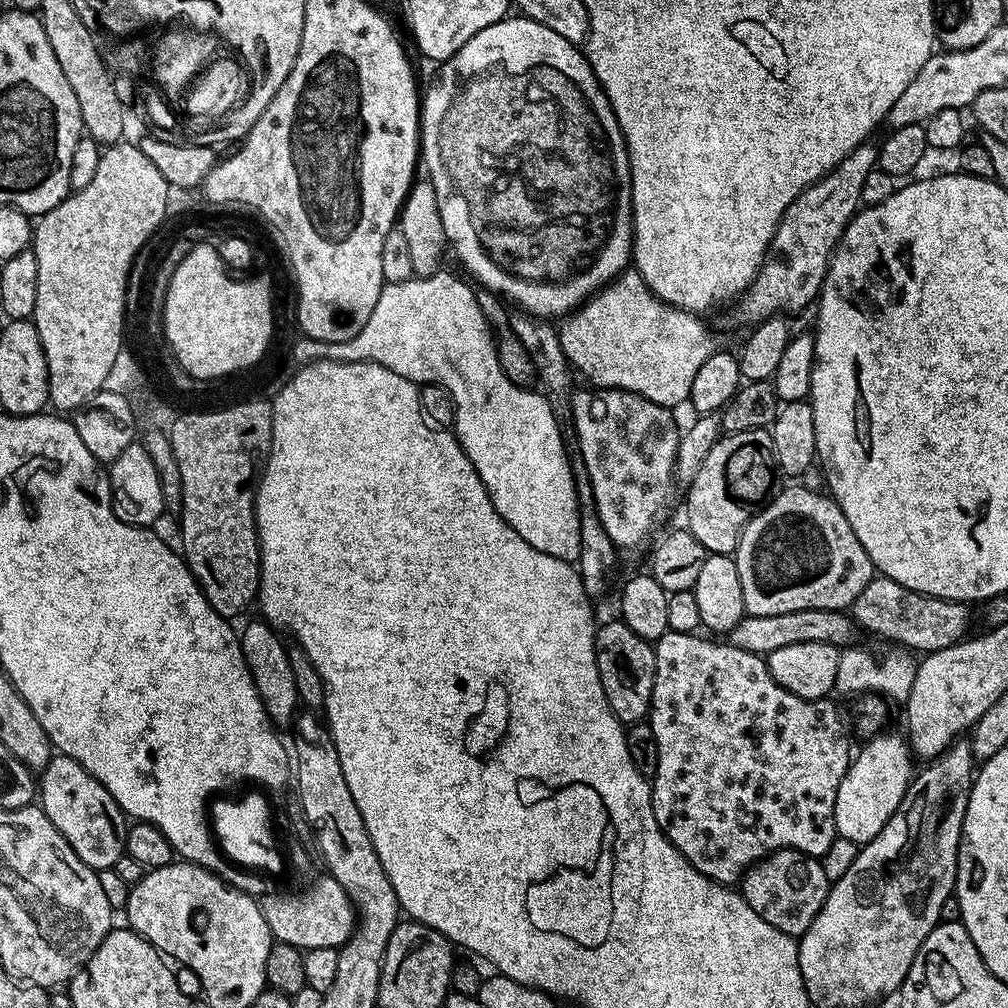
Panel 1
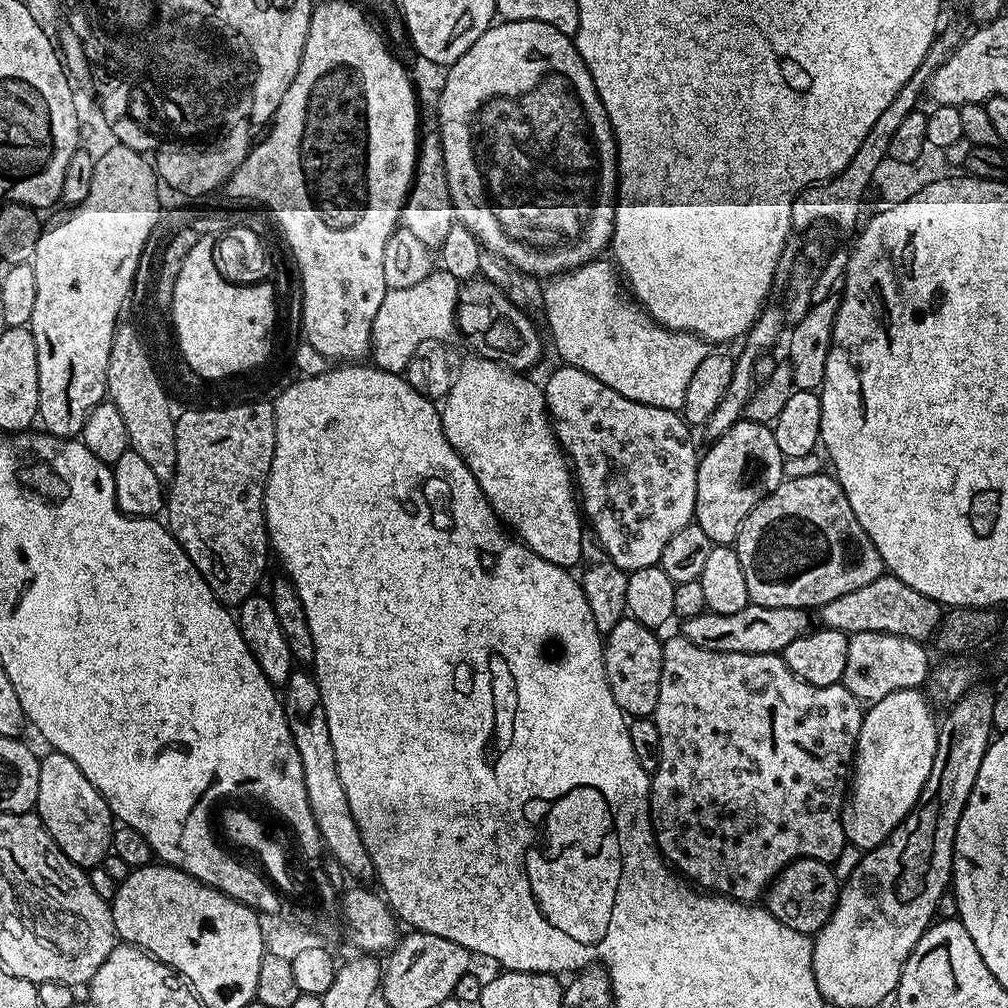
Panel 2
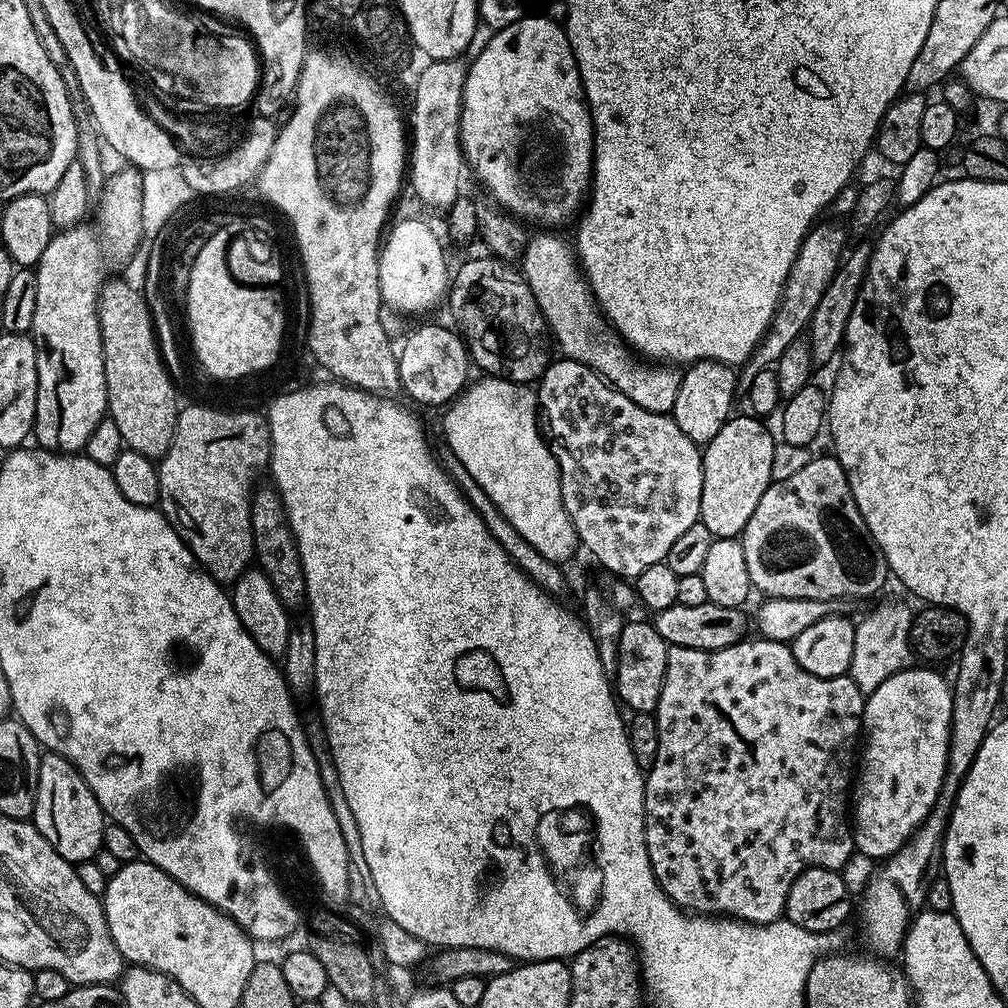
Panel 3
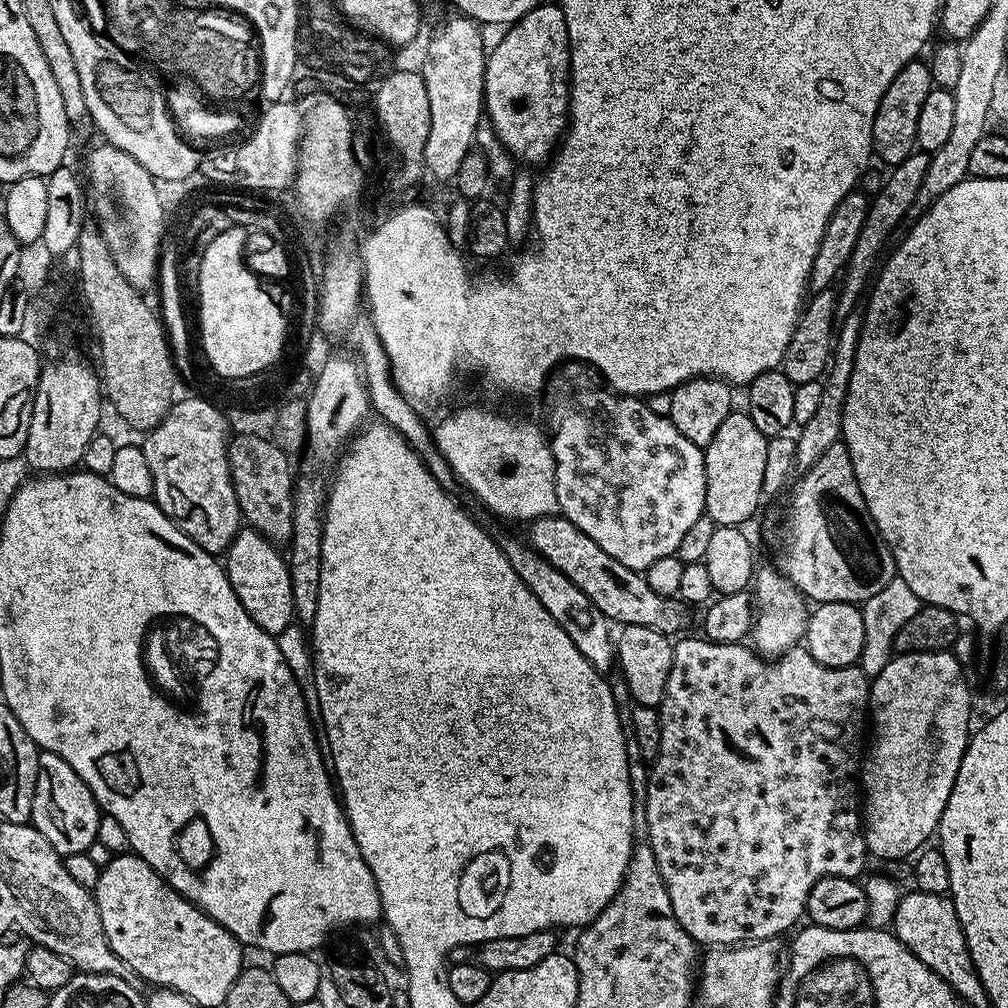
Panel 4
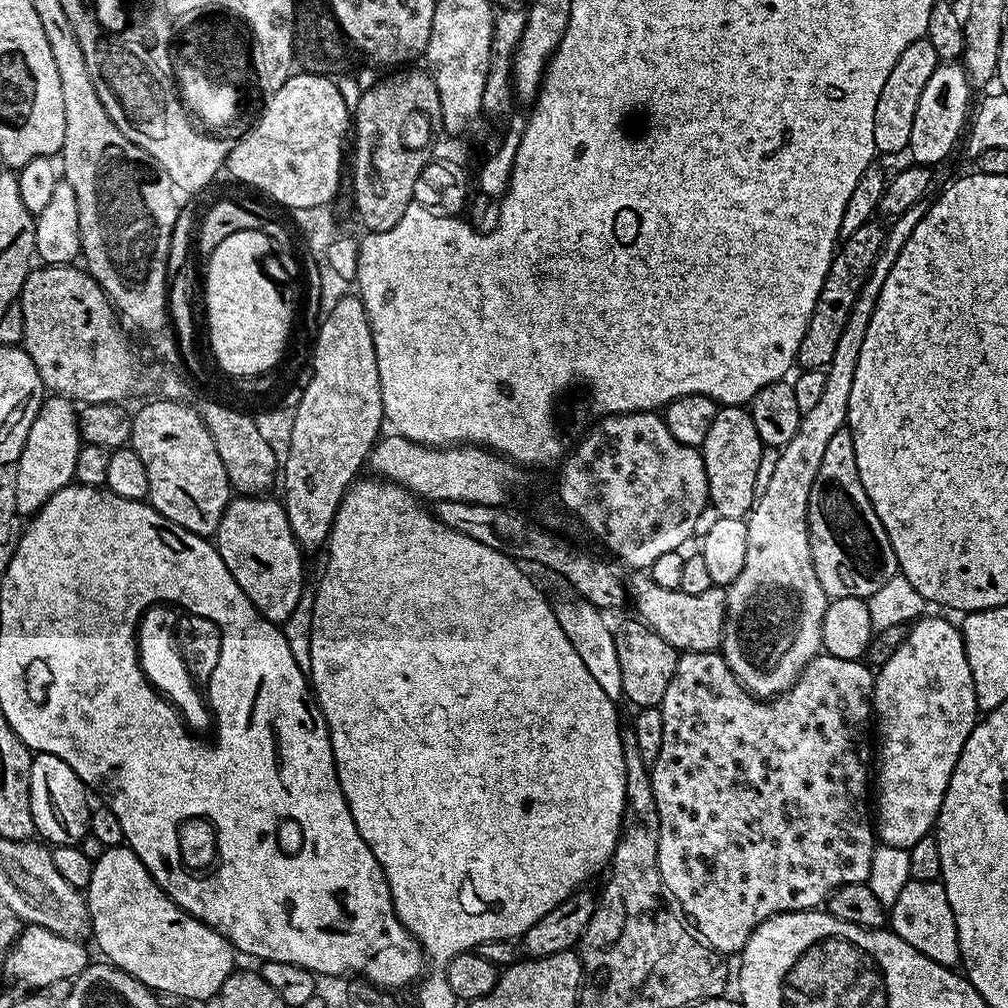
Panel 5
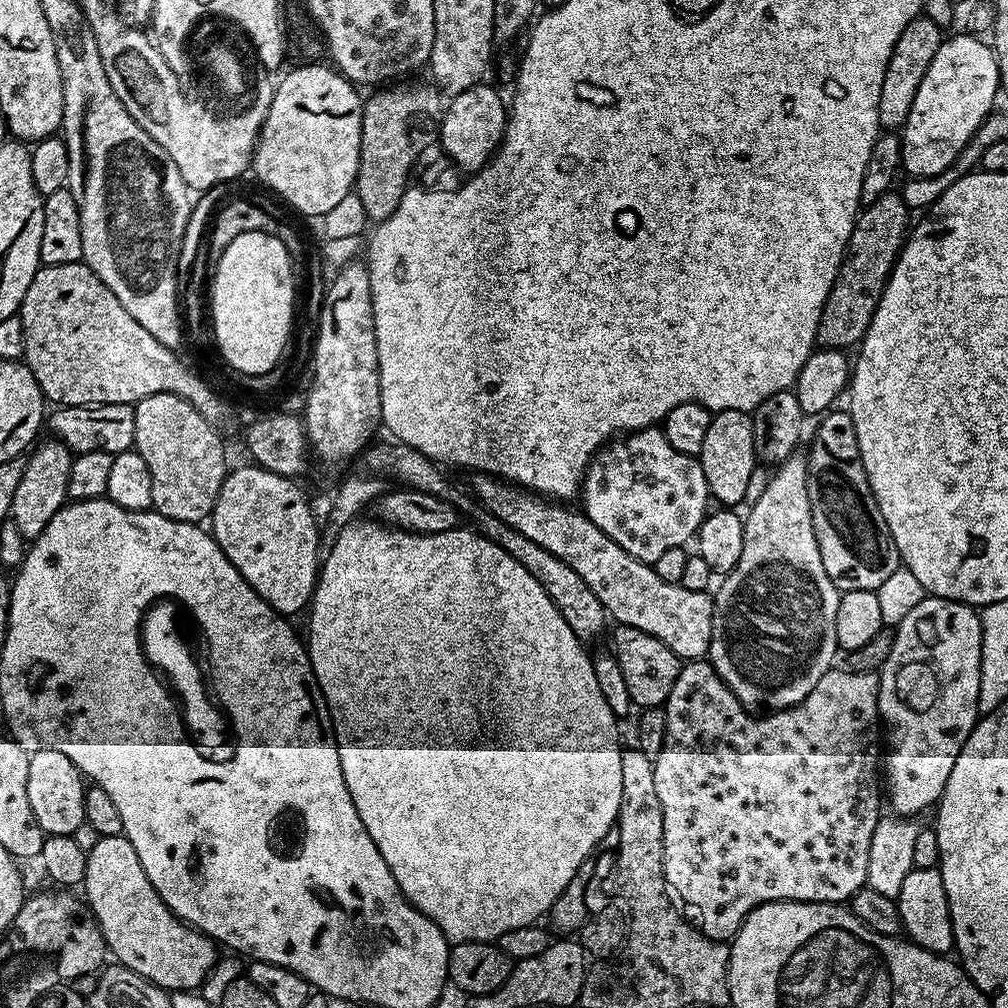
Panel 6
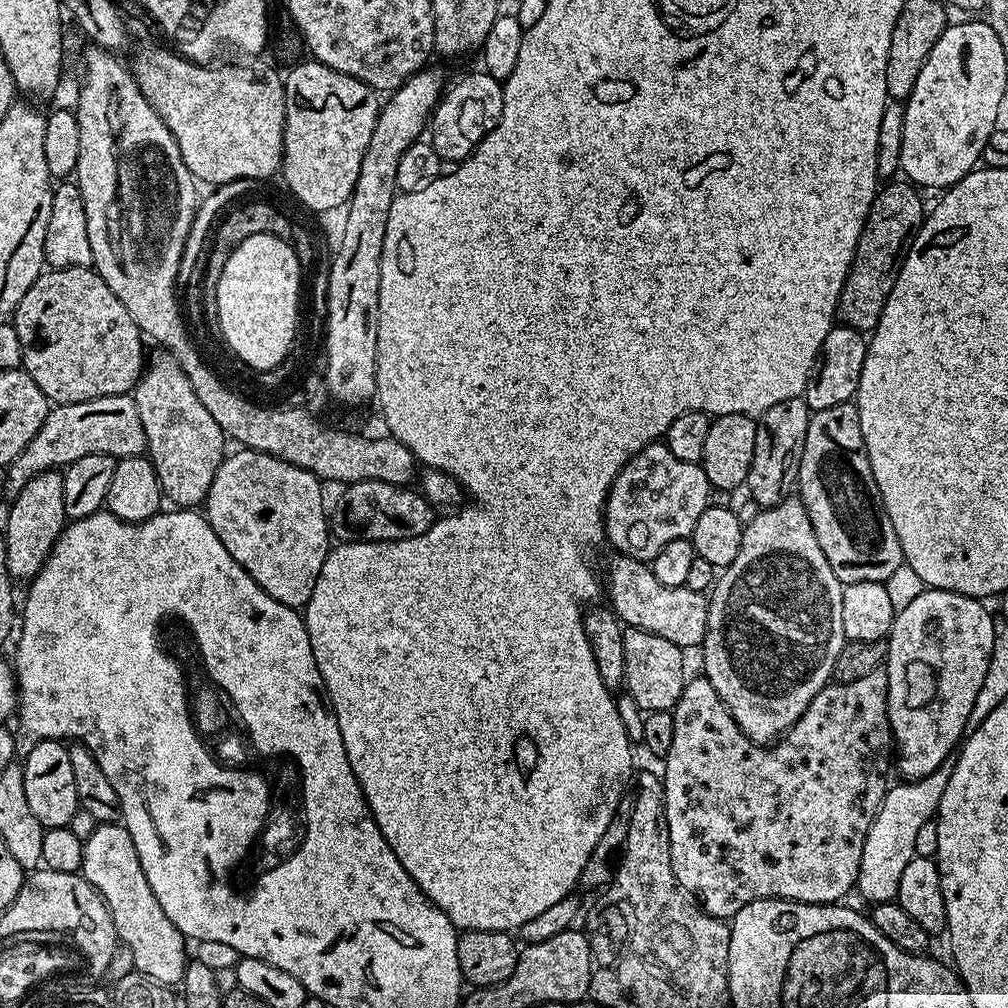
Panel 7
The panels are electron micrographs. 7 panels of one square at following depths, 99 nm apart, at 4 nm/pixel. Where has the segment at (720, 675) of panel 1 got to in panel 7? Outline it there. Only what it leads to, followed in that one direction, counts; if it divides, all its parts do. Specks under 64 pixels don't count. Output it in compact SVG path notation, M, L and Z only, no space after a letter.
M881 666L870 670L866 678L858 678L858 682L837 684L829 682L806 706L802 718L794 722L794 726L784 733L783 737L771 746L755 744L734 722L730 710L718 698L718 690L708 681L707 676L697 674L689 679L682 690L682 698L671 710L674 718L674 738L670 741L670 750L662 757L664 772L664 805L666 806L666 826L670 838L670 862L674 870L674 878L680 887L693 897L704 911L714 918L728 922L742 910L742 906L750 906L750 902L759 900L799 900L801 904L835 904L843 901L848 891L857 887L859 863L862 860L863 843L866 842L867 831L879 812L880 803L890 787L890 780L884 775L888 772L888 755L893 755L893 738L890 718L888 717L888 670Z

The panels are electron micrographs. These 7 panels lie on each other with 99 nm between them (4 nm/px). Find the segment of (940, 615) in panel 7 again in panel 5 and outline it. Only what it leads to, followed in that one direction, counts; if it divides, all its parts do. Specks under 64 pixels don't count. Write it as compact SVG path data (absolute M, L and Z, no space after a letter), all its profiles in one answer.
M931 614L915 621L909 627L908 636L902 642L902 646L898 646L898 650L894 650L890 662L879 665L878 671L875 673L872 685L872 711L875 727L876 724L880 727L880 752L878 748L880 765L877 768L875 765L874 768L874 831L876 839L886 847L910 849L914 846L914 842L918 842L918 838L929 835L933 831L936 816L940 813L942 806L942 798L946 794L946 786L950 786L950 774L954 774L954 766L962 754L962 746L966 746L966 738L970 738L974 726L978 723L974 678L971 677L961 629L956 624L952 625L950 621L943 620L940 616L931 616Z

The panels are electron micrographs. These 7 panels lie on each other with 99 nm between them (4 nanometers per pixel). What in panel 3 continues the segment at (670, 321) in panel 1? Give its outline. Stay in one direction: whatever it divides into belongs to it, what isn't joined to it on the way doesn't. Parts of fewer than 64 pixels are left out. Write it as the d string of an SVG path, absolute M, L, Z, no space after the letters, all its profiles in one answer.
M552 230L537 231L540 233L527 241L522 255L522 273L541 308L555 347L556 344L560 347L559 355L592 368L612 387L626 394L630 402L638 402L642 410L671 413L674 398L678 395L681 373L672 366L645 362L619 336L610 331L592 291L588 288L588 281L574 255L573 247L569 241L567 244L562 237L548 231Z

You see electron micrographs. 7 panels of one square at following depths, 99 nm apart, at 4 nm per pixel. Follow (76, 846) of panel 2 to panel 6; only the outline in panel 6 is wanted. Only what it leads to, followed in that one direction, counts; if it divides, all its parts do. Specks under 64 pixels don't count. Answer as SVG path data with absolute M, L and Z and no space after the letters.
M38 750L28 757L30 774L26 782L26 790L30 794L30 810L34 810L34 818L49 836L72 836L74 830L84 823L84 790L85 777L66 758L66 754L58 754L58 750Z

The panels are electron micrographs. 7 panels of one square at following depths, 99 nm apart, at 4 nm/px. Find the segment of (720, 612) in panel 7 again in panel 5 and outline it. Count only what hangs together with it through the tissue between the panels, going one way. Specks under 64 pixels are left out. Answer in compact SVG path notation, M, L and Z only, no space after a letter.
M921 202L910 206L910 210L906 210L906 214L895 217L891 221L890 227L884 233L884 241L880 247L878 258L874 258L874 266L870 270L870 274L866 278L866 282L862 286L862 290L858 294L858 302L854 302L854 306L850 310L850 318L846 318L846 327L842 330L842 338L838 338L838 346L834 346L834 358L830 358L826 369L826 386L822 393L821 400L815 404L808 412L803 413L800 418L800 425L794 434L794 438L790 438L790 442L786 442L783 448L779 449L778 462L775 464L774 475L771 476L771 481L767 485L767 489L763 494L757 496L755 504L752 505L751 512L746 517L748 529L746 530L746 562L742 565L742 571L739 572L738 578L734 578L734 582L727 585L726 591L726 618L724 619L724 633L720 639L719 651L722 653L726 663L730 666L730 670L738 678L738 682L748 692L757 698L771 698L781 696L786 689L792 687L796 683L804 668L814 657L821 655L822 652L822 620L826 618L826 610L828 609L829 597L826 590L822 590L822 584L818 582L818 574L814 574L814 562L810 554L810 538L808 537L808 503L810 502L810 490L814 486L814 478L818 478L818 470L822 466L822 458L826 454L826 445L830 443L830 438L834 438L834 434L838 434L840 428L845 427L848 423L848 407L850 406L850 390L854 387L854 370L858 367L858 353L862 350L862 341L866 338L866 329L870 327L870 318L874 318L874 306L878 306L878 294L882 294L882 285L886 282L886 278L890 278L890 270L894 270L894 264L898 262L898 254L902 254L902 246L906 246L906 242L910 238L910 234L914 234L914 226L918 226L918 222L922 222L922 218L928 213L929 205Z

